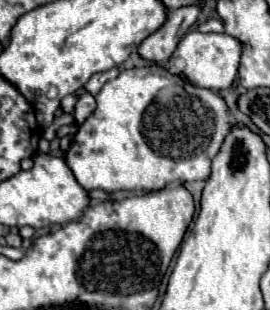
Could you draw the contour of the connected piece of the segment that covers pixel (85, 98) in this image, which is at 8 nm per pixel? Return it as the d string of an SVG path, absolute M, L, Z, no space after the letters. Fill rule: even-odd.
M84 93L78 103L76 103L76 109L74 109L74 117L76 117L76 123L82 125L84 123L84 117L88 117L88 113L92 113L92 109L96 107L96 101L90 93Z

